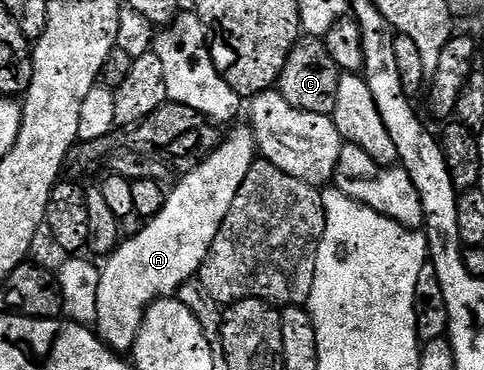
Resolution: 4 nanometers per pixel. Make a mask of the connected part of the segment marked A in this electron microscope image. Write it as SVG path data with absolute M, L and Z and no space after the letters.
M251 127L236 128L229 136L227 133L215 150L198 167L191 168L179 177L180 181L167 193L159 214L151 217L145 223L148 225L141 232L134 233L129 240L127 237L116 251L103 261L98 282L97 316L94 328L100 339L112 351L121 354L131 353L140 329L140 322L148 306L156 300L179 293L181 286L199 273L205 258L208 257L214 238L218 238L218 230L226 214L230 214L230 206L234 206L234 198L238 198L238 190L242 182L246 182L246 174L250 174L252 165L257 159L256 138Z

